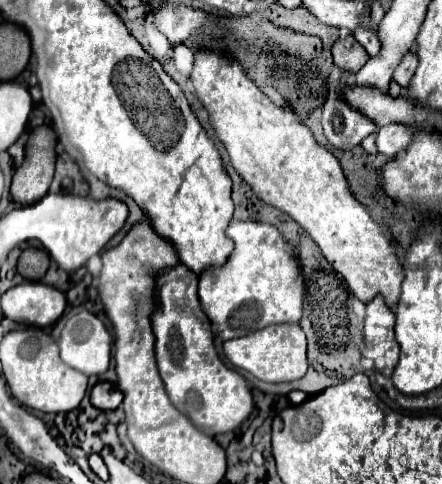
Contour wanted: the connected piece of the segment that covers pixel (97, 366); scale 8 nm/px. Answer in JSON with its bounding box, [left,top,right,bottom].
[58,310,110,376]

